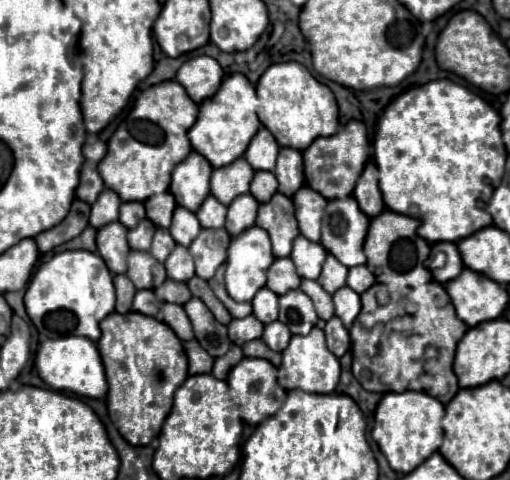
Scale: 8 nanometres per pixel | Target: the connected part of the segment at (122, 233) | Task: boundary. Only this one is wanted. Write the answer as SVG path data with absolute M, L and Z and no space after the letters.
M111 222L97 230L97 252L107 262L107 268L113 274L127 272L127 228L121 222Z

